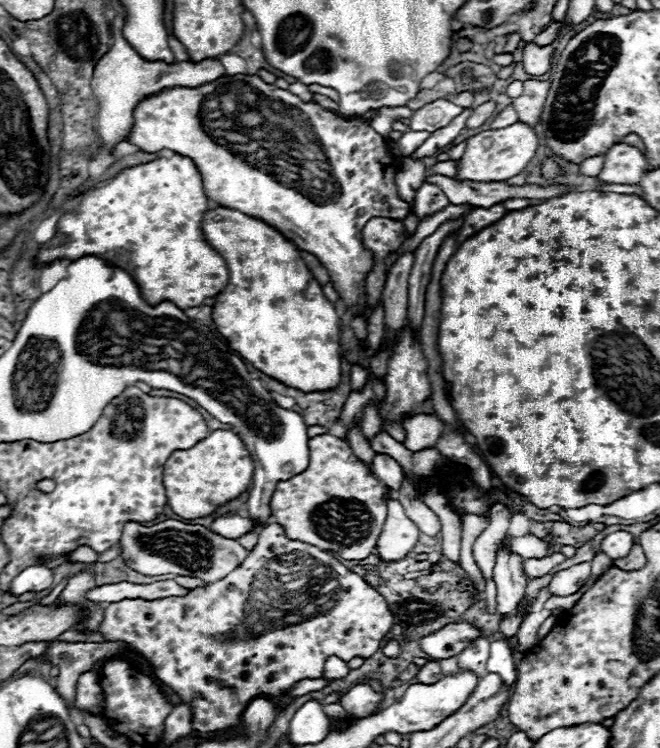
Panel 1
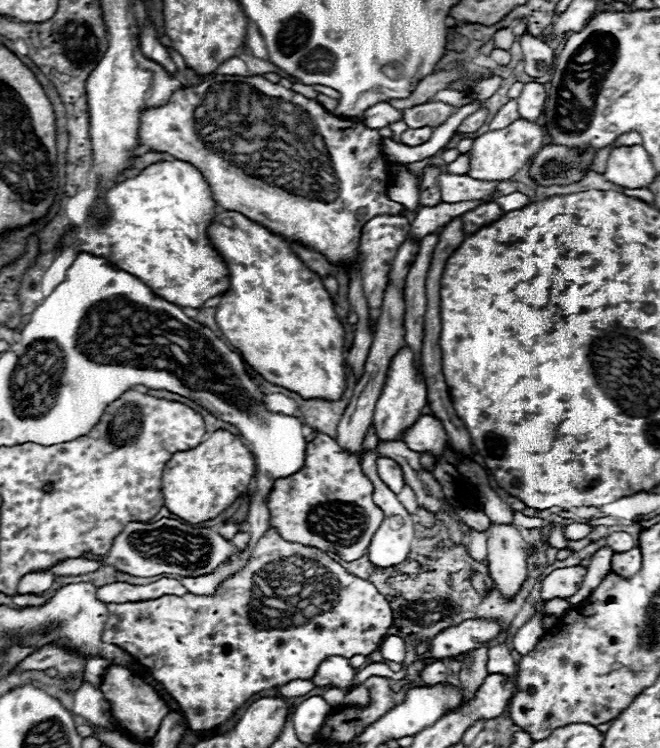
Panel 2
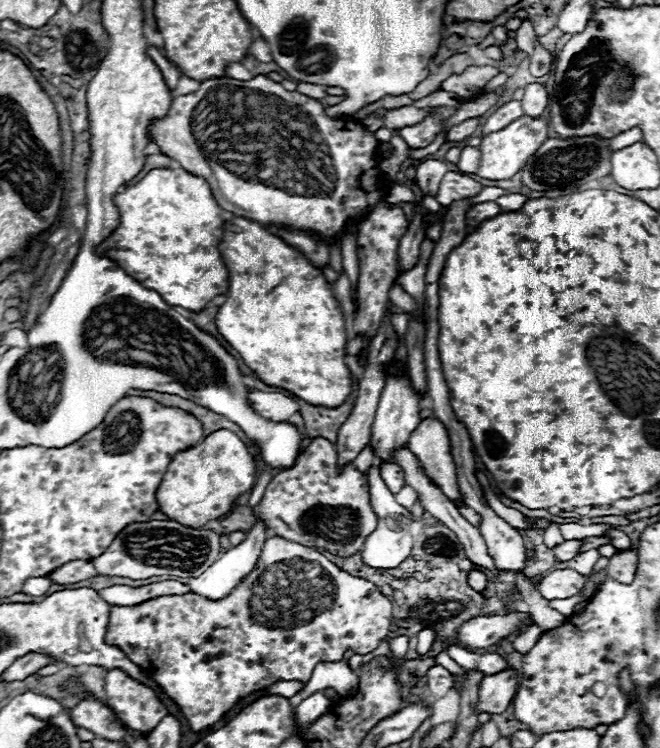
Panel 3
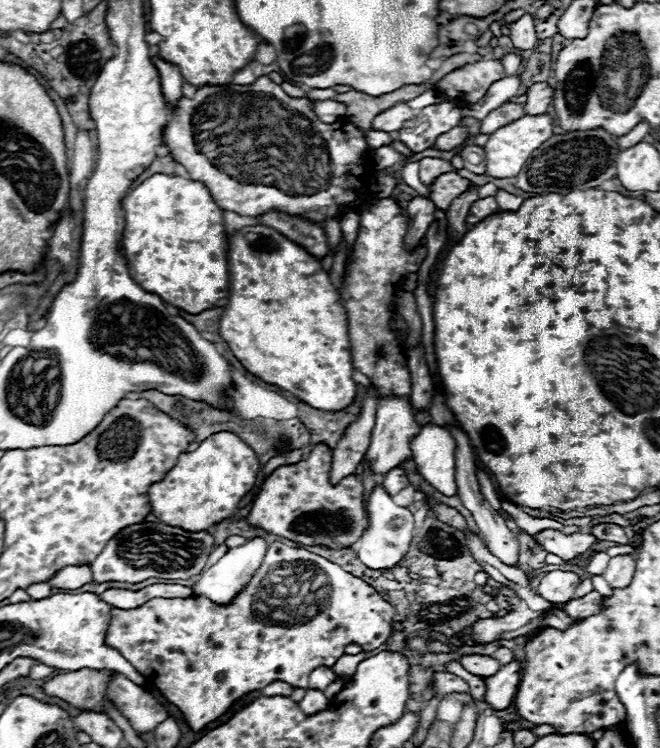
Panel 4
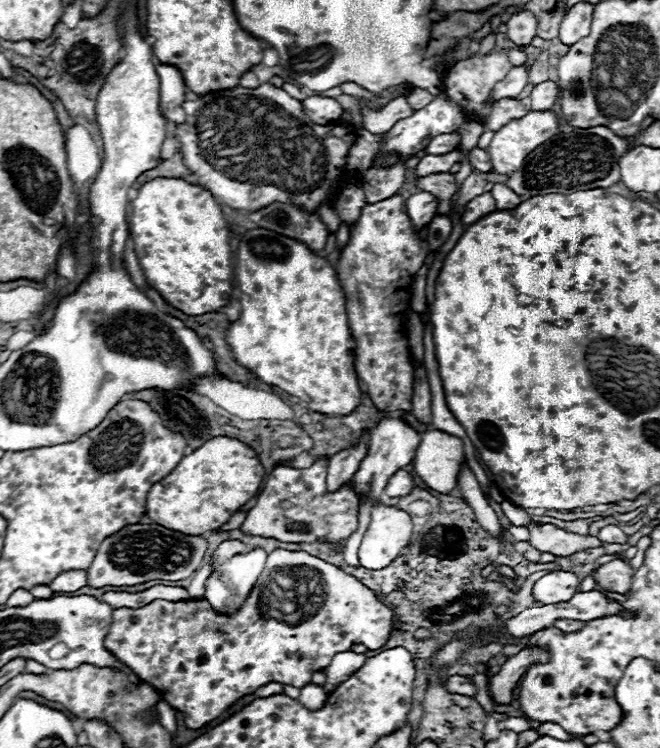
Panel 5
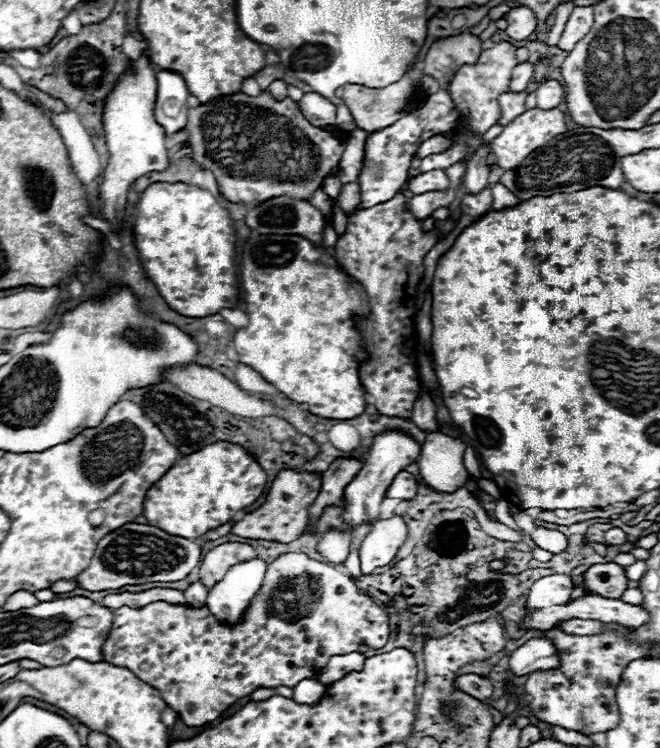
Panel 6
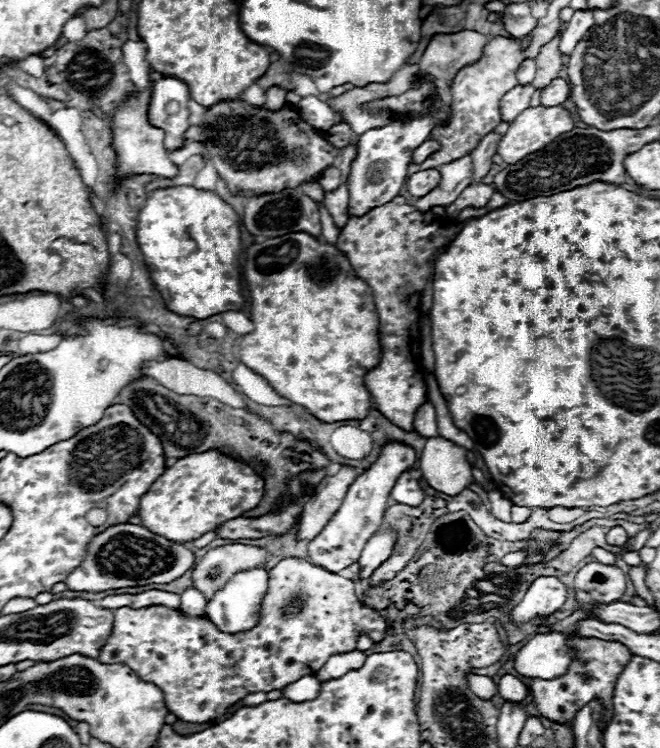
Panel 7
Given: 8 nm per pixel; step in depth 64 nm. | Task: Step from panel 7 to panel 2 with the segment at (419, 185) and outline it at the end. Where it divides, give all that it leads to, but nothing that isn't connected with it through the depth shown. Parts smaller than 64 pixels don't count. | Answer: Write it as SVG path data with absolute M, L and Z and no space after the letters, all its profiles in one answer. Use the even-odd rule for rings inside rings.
M440 174L440 192L442 200L448 204L464 202L464 200L480 200L492 202L496 192L496 182L480 182L470 176L454 176L454 174Z

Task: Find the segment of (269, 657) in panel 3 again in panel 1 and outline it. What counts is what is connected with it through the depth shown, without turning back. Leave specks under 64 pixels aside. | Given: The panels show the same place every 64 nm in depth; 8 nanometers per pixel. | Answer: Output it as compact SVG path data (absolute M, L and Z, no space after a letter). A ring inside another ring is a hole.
M268 524L258 532L258 546L246 562L226 578L188 596L158 600L126 598L104 610L100 632L108 642L124 640L138 650L152 666L160 682L168 684L192 708L192 726L198 732L216 732L242 726L242 712L256 696L282 698L296 682L320 678L328 656L342 656L344 662L360 656L370 658L380 650L386 632L392 628L392 612L386 600L358 574L338 562L332 552L290 540L280 524ZM252 590L262 590L262 600L250 600Z

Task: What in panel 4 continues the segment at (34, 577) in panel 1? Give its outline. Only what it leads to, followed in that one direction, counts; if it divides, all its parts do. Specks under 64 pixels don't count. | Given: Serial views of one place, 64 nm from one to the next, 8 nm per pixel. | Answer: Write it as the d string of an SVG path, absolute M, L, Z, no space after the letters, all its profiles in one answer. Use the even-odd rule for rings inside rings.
M36 582L36 584L30 584L26 588L26 592L34 598L34 600L42 600L42 598L48 598L52 592L50 592L50 584L48 582Z

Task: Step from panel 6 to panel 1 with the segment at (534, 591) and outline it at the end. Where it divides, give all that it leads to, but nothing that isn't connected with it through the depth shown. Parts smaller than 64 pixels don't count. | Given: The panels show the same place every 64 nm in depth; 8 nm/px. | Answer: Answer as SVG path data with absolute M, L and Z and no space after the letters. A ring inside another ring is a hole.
M590 562L576 564L568 570L556 572L548 590L554 596L570 596L570 594L578 592L578 588L582 588L582 584L588 580L588 576L590 576Z

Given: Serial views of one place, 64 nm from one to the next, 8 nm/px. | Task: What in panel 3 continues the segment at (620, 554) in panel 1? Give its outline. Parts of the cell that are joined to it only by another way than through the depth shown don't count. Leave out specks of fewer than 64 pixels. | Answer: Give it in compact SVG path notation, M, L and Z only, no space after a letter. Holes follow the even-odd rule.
M612 530L612 534L610 534L610 544L616 546L618 550L626 550L626 548L632 546L630 538L628 538L624 532L620 532L620 530Z

